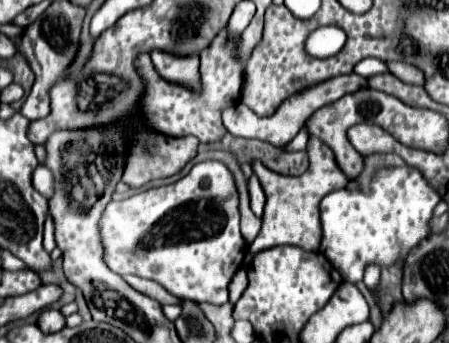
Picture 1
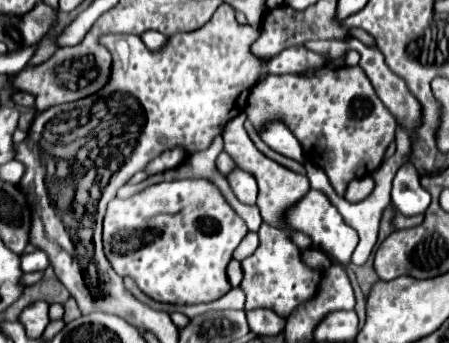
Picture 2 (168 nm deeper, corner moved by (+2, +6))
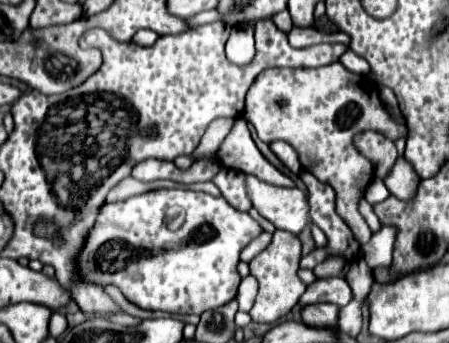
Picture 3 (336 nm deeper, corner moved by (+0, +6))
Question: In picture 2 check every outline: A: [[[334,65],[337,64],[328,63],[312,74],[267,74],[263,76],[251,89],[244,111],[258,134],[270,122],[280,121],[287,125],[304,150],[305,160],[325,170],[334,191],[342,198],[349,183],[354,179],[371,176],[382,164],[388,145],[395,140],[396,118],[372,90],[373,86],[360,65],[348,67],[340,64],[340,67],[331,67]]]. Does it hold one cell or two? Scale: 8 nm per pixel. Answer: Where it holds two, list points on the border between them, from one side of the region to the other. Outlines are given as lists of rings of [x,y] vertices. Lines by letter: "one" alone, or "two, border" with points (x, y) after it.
A: one

